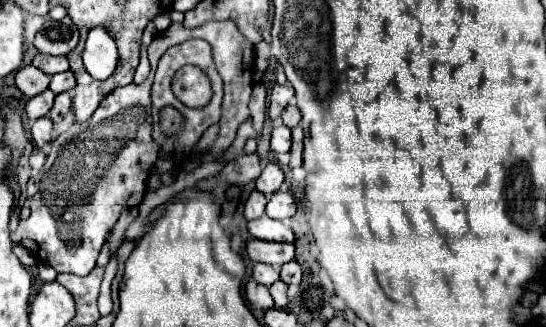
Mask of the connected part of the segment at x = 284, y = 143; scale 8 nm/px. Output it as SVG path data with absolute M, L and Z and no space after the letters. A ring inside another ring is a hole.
M276 126L272 130L272 150L274 152L290 152L292 132L286 126Z

